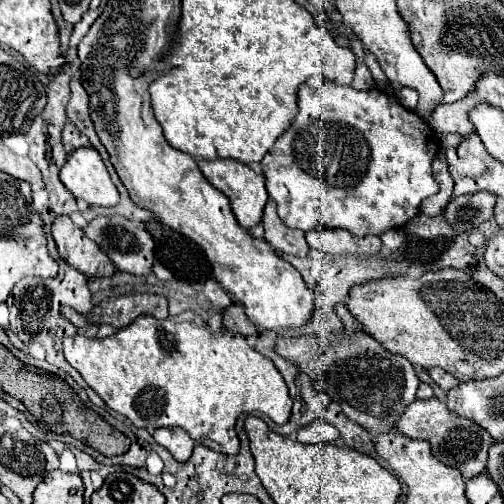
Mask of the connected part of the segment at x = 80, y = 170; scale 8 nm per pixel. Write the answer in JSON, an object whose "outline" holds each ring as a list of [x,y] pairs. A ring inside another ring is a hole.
{"outline":[[[75,148],[63,168],[59,170],[61,182],[83,198],[89,206],[115,206],[119,192],[95,148]]]}

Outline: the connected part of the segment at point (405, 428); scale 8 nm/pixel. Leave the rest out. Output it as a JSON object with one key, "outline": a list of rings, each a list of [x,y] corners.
{"outline":[[[417,398],[415,402],[411,402],[405,408],[405,412],[401,414],[401,418],[395,422],[395,430],[409,438],[427,440],[431,444],[433,456],[439,458],[443,464],[457,468],[467,480],[485,472],[487,450],[493,444],[493,438],[481,426],[473,424],[471,420],[451,414],[447,410],[447,406],[443,402],[439,402],[437,398],[427,398],[427,400]]]}

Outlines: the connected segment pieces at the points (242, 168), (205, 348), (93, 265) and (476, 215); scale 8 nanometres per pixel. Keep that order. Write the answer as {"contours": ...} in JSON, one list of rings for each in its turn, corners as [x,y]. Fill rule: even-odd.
{"contours":[[[[219,158],[219,160],[199,160],[199,168],[205,174],[205,178],[219,188],[231,202],[231,210],[239,222],[239,226],[253,228],[263,218],[263,206],[267,202],[267,190],[265,190],[265,178],[263,174],[255,172],[251,166],[231,160],[231,158]]],[[[185,310],[179,316],[169,316],[165,320],[155,320],[155,316],[143,314],[113,336],[107,336],[103,340],[69,336],[65,338],[63,346],[65,360],[103,398],[103,402],[111,410],[127,416],[137,428],[157,428],[153,432],[155,442],[167,448],[179,462],[187,462],[191,458],[195,442],[219,454],[237,454],[239,440],[235,432],[235,422],[243,412],[263,412],[275,424],[285,424],[291,416],[293,402],[289,398],[287,384],[279,370],[273,366],[273,362],[249,348],[245,338],[239,334],[227,330],[215,334],[209,324],[203,322],[199,314],[191,310]]],[[[57,216],[51,226],[51,236],[57,244],[59,256],[85,276],[111,276],[117,270],[99,246],[83,236],[83,230],[75,226],[71,218]]],[[[475,192],[459,196],[447,206],[443,216],[451,222],[457,234],[465,234],[493,216],[495,200],[497,196],[491,196],[491,192]]]]}

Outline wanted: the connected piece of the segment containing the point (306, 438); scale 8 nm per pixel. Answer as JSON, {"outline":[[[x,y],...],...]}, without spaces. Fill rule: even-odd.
{"outline":[[[315,420],[297,432],[297,440],[303,444],[327,444],[327,442],[335,442],[337,436],[339,430],[325,420]]]}

